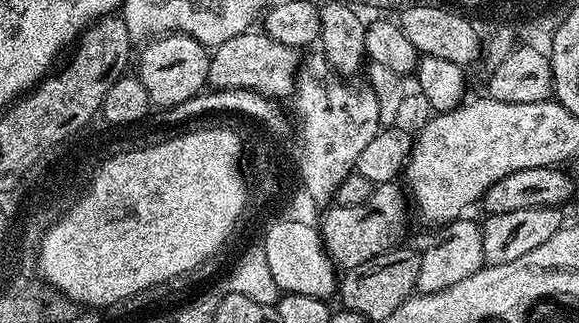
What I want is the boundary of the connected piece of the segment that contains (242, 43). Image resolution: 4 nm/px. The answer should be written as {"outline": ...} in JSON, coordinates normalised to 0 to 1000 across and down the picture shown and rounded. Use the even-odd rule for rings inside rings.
{"outline":[[[428,96],[416,108],[402,108],[396,133],[370,142],[358,263],[366,279],[420,272],[447,285],[463,303],[501,303],[509,276],[509,241],[518,198],[518,155],[492,133],[478,133],[453,96]]]}

